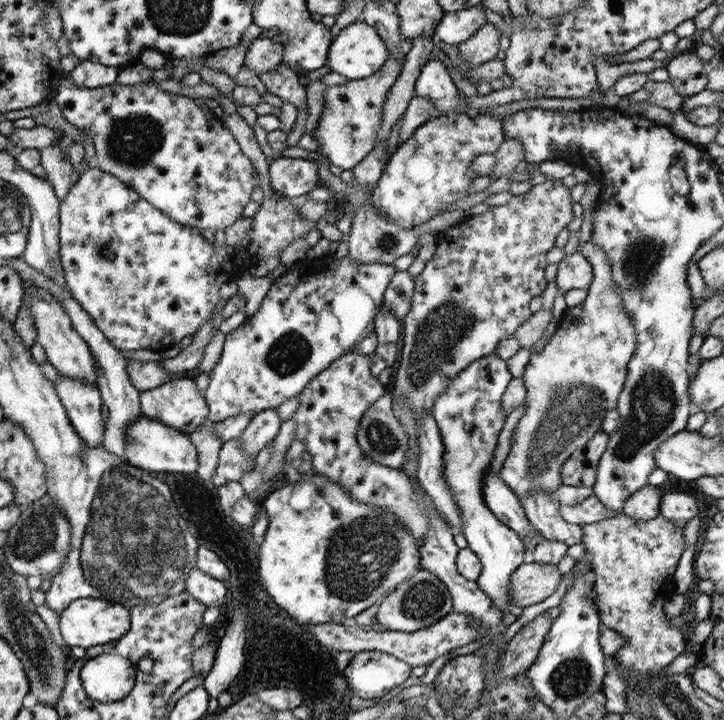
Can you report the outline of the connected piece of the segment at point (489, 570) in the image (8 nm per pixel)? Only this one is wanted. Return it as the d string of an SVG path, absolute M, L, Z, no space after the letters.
M493 352L469 363L460 373L457 373L449 385L436 396L430 409L430 415L436 422L441 434L441 444L443 444L443 476L445 476L445 482L451 490L453 504L455 504L459 518L461 518L459 532L466 540L466 546L475 553L481 563L481 572L475 580L477 587L490 598L491 606L495 606L504 615L509 613L509 605L511 605L506 596L506 592L509 591L507 588L509 575L519 564L526 561L526 555L523 552L522 539L511 528L499 522L495 515L489 511L489 507L485 505L481 486L483 486L485 470L490 468L489 463L493 456L493 450L495 450L495 444L497 444L497 436L499 436L503 422L505 422L505 409L502 409L501 396L511 379L512 376L505 367L505 361Z

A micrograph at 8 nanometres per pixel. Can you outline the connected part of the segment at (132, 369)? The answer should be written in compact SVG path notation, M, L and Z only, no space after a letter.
M130 360L127 362L127 375L131 385L135 387L139 392L144 390L151 390L165 384L169 381L173 381L173 376L180 378L180 374L170 373L165 371L157 361L142 362L139 360Z

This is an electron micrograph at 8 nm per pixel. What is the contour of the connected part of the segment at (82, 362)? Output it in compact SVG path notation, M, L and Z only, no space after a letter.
M31 285L31 291L25 295L22 302L25 302L27 310L31 310L37 345L43 348L45 360L57 370L57 374L96 383L95 360L91 356L87 343L73 330L70 318L63 311L62 305L48 291L35 285Z

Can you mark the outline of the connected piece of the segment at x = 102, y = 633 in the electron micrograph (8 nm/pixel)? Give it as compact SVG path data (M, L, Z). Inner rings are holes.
M79 598L72 601L59 614L59 631L68 648L76 646L83 649L105 645L122 638L130 628L127 606L109 603L99 598Z

